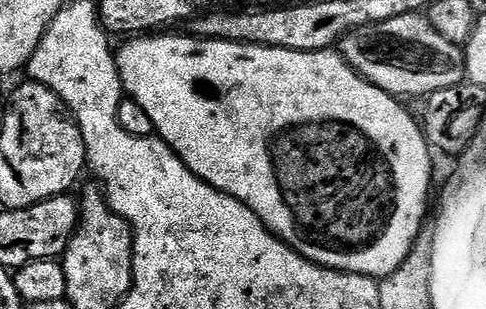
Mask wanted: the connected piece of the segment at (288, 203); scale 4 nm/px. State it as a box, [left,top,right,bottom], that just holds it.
[116,32,431,280]

